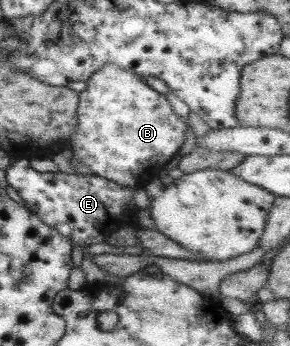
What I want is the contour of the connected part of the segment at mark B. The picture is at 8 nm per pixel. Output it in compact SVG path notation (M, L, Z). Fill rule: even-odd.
M105 63L95 70L85 81L85 89L78 92L76 107L77 129L69 141L70 165L86 165L93 175L123 187L135 189L162 175L166 163L177 154L185 141L187 124L171 110L163 94L149 88L145 82L131 71L119 69L113 63Z

